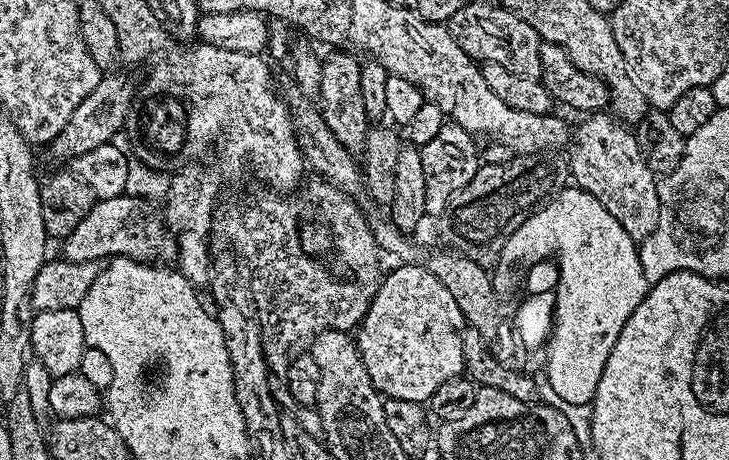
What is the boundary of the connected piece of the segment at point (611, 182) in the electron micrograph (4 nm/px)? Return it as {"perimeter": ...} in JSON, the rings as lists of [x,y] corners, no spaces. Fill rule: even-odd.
{"perimeter":[[[607,111],[585,115],[581,120],[584,121],[571,133],[571,147],[566,152],[575,187],[598,198],[632,240],[650,238],[654,226],[658,226],[658,177],[646,166],[635,131]]]}

